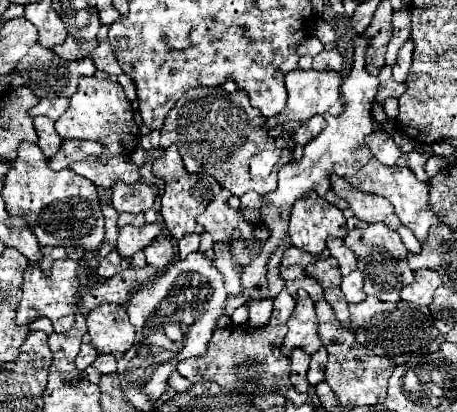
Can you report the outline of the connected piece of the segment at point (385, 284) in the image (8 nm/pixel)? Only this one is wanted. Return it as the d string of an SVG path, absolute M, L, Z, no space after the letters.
M372 224L364 230L350 230L344 242L358 258L358 270L364 274L364 292L384 302L398 302L400 288L404 284L410 284L414 276L406 262L408 250L404 248L398 232L388 230L384 224Z

